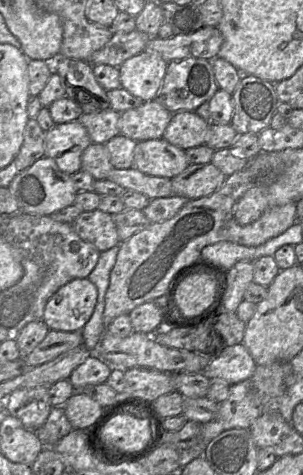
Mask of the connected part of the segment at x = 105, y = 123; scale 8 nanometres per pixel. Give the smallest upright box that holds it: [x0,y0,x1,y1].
[78,108,120,144]

